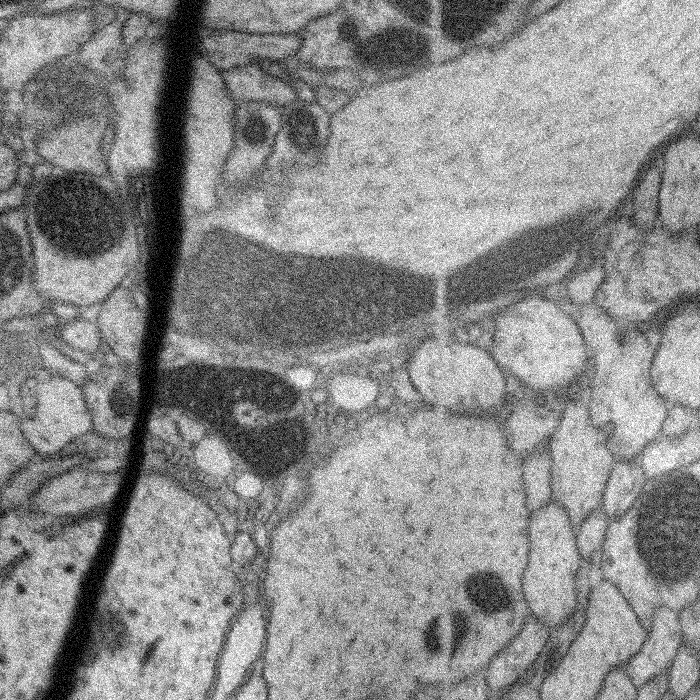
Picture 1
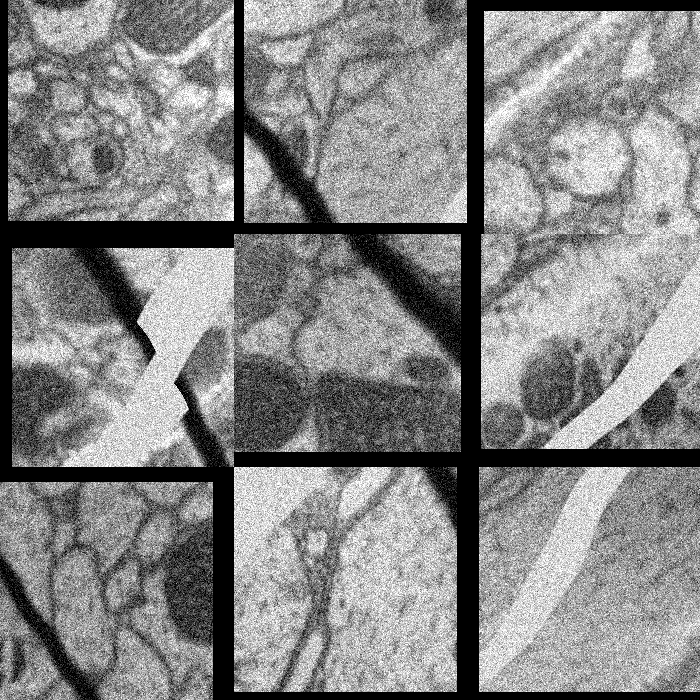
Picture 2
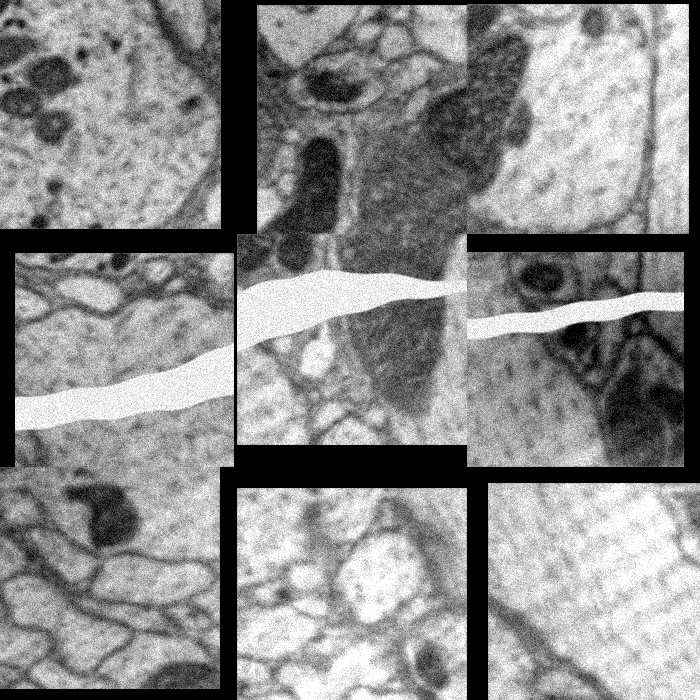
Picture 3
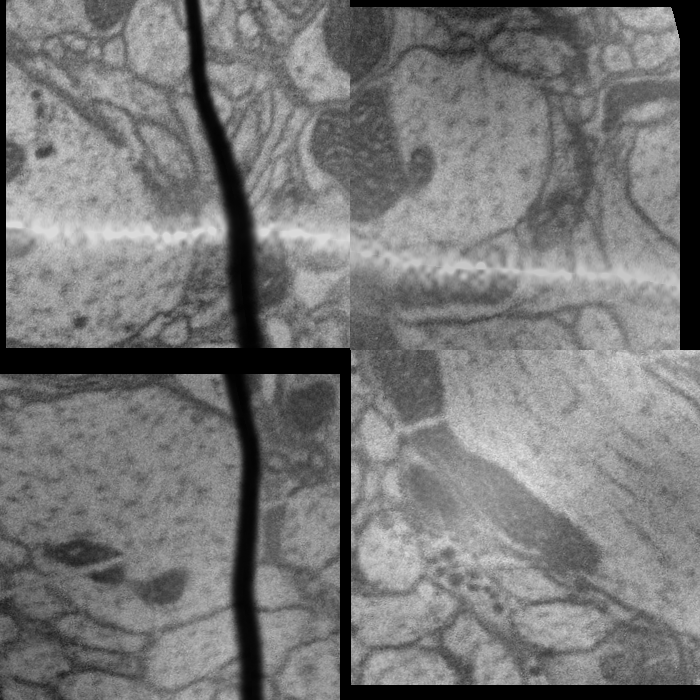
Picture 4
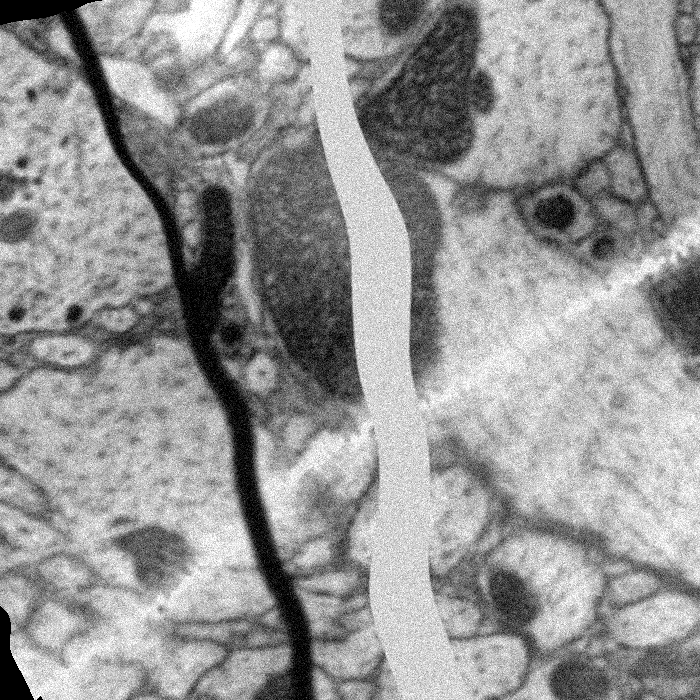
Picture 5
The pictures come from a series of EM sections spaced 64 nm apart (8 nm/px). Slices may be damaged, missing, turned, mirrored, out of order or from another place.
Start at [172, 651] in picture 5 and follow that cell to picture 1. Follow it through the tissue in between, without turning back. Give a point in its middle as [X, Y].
[615, 634]

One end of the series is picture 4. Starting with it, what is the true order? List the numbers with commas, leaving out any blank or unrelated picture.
4, 2, 1, 3, 5

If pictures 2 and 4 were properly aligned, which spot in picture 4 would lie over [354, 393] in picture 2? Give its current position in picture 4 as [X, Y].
[380, 109]

